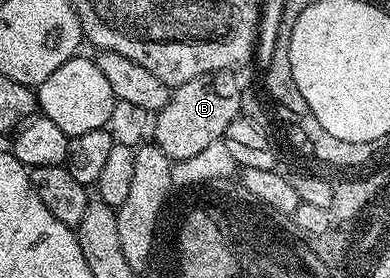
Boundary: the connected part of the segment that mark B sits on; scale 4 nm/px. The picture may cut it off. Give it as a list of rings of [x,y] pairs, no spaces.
[[[217,70],[173,87],[168,104],[157,111],[152,122],[152,138],[158,149],[179,162],[222,139],[228,124],[243,113],[244,88],[236,75],[234,70]]]

